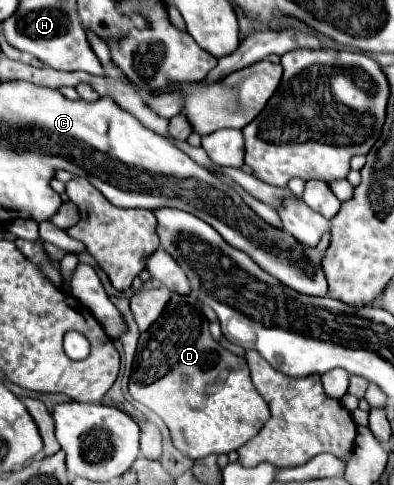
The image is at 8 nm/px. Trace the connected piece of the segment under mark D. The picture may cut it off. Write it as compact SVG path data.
M171 295L161 317L141 333L135 363L129 377L131 397L165 421L175 449L189 459L237 451L269 419L269 407L251 383L247 361L225 351L211 337L195 295Z

